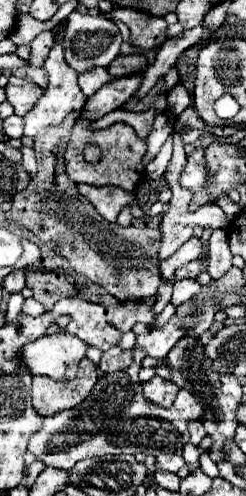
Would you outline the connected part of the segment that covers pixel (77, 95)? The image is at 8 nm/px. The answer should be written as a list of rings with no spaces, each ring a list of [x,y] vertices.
[[[61,25],[61,31],[59,31],[59,39],[55,41],[55,45],[51,47],[51,53],[45,61],[45,71],[49,75],[49,87],[45,89],[43,97],[37,101],[37,105],[23,117],[25,121],[25,135],[33,137],[33,131],[39,131],[41,127],[47,127],[47,125],[55,125],[55,117],[53,115],[69,115],[71,111],[81,111],[83,105],[85,105],[85,95],[83,91],[79,89],[77,85],[77,73],[65,63],[65,57],[63,57],[63,31],[65,27]]]

